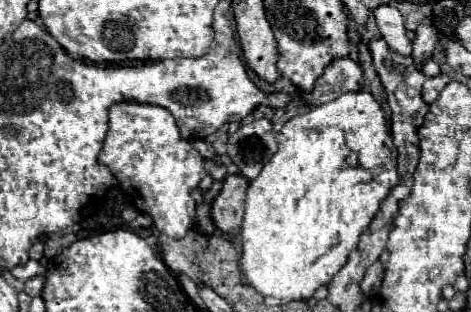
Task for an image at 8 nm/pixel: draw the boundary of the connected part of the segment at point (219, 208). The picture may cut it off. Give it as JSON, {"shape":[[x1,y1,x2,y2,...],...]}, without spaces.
{"shape":[[228,174,222,186,222,192,212,202,214,224,230,236,234,236,242,224,246,188,248,188,248,180,244,176]]}

